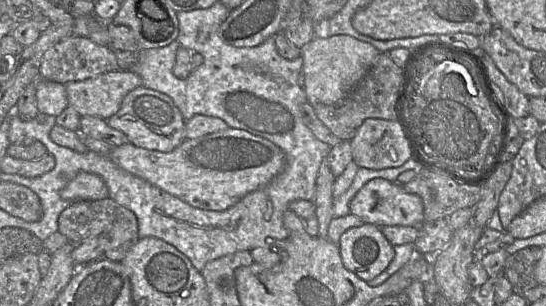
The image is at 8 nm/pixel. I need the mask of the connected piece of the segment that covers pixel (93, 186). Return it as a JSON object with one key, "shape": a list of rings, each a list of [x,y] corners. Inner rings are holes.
{"shape":[[[80,172],[61,190],[60,197],[68,202],[100,200],[108,198],[108,188],[101,177]]]}

